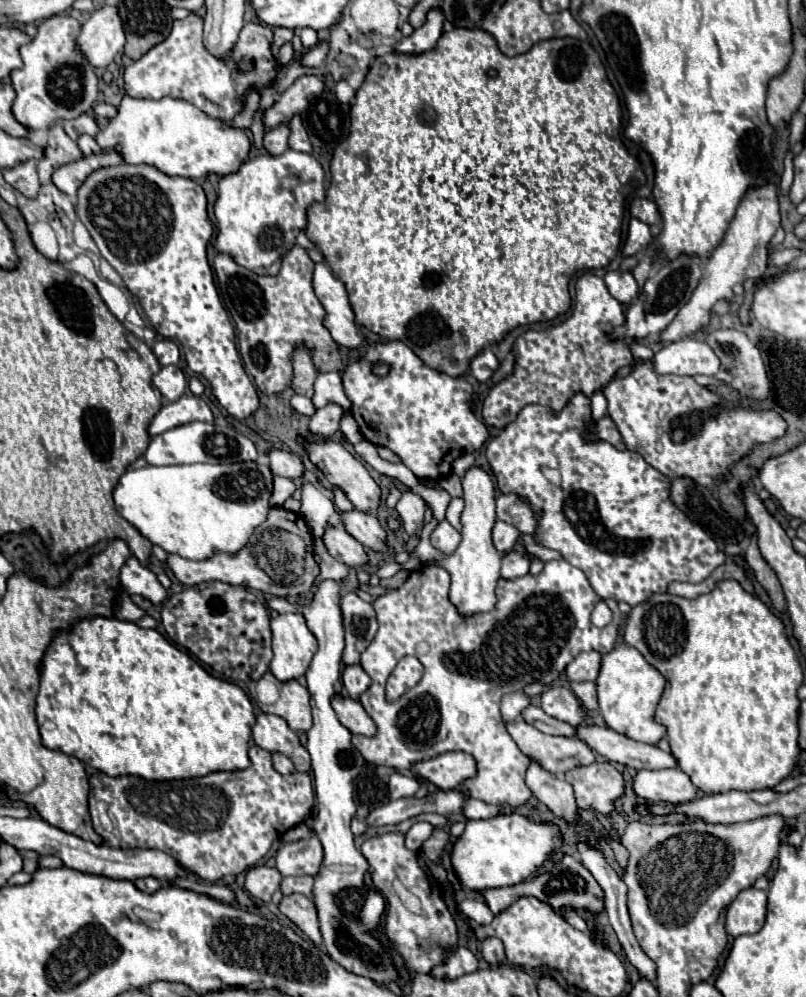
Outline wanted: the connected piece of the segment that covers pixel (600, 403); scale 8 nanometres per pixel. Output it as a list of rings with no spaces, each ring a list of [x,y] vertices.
[[[603,388],[601,390],[597,390],[597,392],[593,392],[593,396],[591,396],[591,406],[593,406],[593,418],[595,420],[599,420],[601,416],[605,416],[607,414],[607,398],[603,396]]]

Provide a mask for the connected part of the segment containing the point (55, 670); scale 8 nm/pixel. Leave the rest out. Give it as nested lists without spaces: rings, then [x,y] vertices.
[[[93,618],[93,620],[81,620],[77,622],[69,632],[55,634],[53,642],[49,644],[43,664],[41,664],[41,688],[37,696],[37,722],[41,730],[41,740],[45,748],[59,750],[69,756],[79,758],[83,764],[89,764],[95,770],[105,772],[107,776],[125,776],[133,774],[143,780],[185,780],[185,778],[199,778],[207,776],[211,772],[235,772],[245,770],[251,760],[247,756],[249,740],[251,740],[251,728],[255,724],[255,712],[253,704],[247,698],[247,694],[227,680],[215,678],[207,674],[187,652],[179,650],[171,642],[167,642],[157,630],[143,630],[133,622],[121,622],[117,618]]]

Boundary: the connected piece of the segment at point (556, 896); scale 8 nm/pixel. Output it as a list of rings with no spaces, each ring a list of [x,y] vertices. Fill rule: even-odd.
[[[563,856],[563,860],[557,866],[553,866],[551,872],[543,872],[533,880],[525,880],[525,882],[521,882],[517,886],[509,886],[509,888],[489,888],[489,890],[481,892],[483,900],[487,902],[487,906],[493,914],[503,912],[517,898],[529,896],[529,894],[539,898],[541,902],[549,904],[555,910],[565,906],[565,908],[573,908],[573,910],[587,910],[587,912],[599,914],[605,908],[605,892],[601,890],[601,886],[593,878],[593,874],[583,864],[579,864],[573,856]]]

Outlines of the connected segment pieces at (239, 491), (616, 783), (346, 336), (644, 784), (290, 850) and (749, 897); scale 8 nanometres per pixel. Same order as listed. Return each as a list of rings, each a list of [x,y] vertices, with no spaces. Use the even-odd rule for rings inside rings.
[[[197,462],[197,464],[181,464],[181,466],[143,466],[143,468],[129,468],[129,470],[121,476],[121,480],[119,480],[119,484],[117,484],[115,492],[113,492],[113,500],[115,500],[117,512],[119,512],[129,524],[133,524],[151,544],[161,546],[161,548],[163,548],[165,552],[169,552],[169,554],[179,554],[179,556],[191,558],[191,560],[207,560],[207,558],[211,558],[215,552],[227,552],[227,554],[235,556],[235,554],[249,542],[249,538],[251,538],[251,534],[255,532],[255,528],[267,520],[267,512],[269,512],[269,508],[271,508],[271,504],[269,504],[271,494],[273,494],[273,476],[271,476],[271,470],[269,470],[267,464],[259,464],[259,462],[201,464],[201,462]]]
[[[597,762],[585,768],[573,768],[563,776],[573,788],[581,810],[593,808],[601,814],[615,810],[613,802],[625,792],[623,776],[609,762]]]
[[[317,262],[313,268],[313,290],[327,312],[323,326],[329,330],[331,338],[345,348],[363,350],[365,340],[361,338],[359,326],[353,320],[353,310],[349,308],[345,286],[323,262]]]
[[[681,768],[657,770],[657,772],[653,772],[653,770],[641,770],[635,776],[633,790],[635,790],[637,796],[641,796],[641,798],[645,798],[647,802],[653,802],[653,804],[661,804],[661,802],[683,804],[683,802],[691,802],[697,796],[697,788],[693,786],[693,782],[689,780],[689,776]]]
[[[317,836],[281,846],[277,854],[277,870],[283,876],[317,876],[323,862],[323,848]]]
[[[757,888],[743,890],[733,904],[727,908],[727,934],[729,936],[743,936],[755,934],[763,928],[767,914],[767,892]]]

